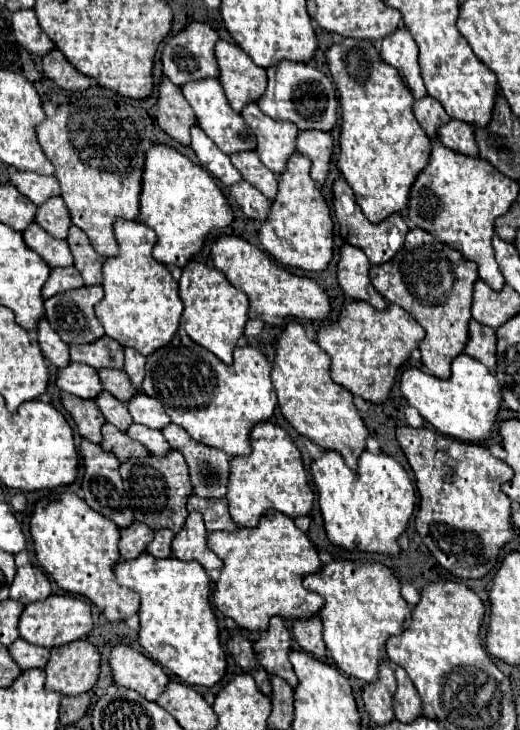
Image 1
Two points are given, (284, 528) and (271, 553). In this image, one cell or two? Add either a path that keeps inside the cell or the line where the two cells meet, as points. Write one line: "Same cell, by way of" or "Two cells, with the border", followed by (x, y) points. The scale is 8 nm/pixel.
Same cell, by way of (269, 551)

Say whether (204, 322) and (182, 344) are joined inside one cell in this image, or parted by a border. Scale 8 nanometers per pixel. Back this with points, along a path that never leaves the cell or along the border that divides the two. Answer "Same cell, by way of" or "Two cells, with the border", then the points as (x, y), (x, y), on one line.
Two cells, with the border (180, 329), (183, 329), (193, 342), (206, 348), (209, 352), (215, 354), (219, 360), (228, 365), (232, 364), (233, 350), (237, 347)

